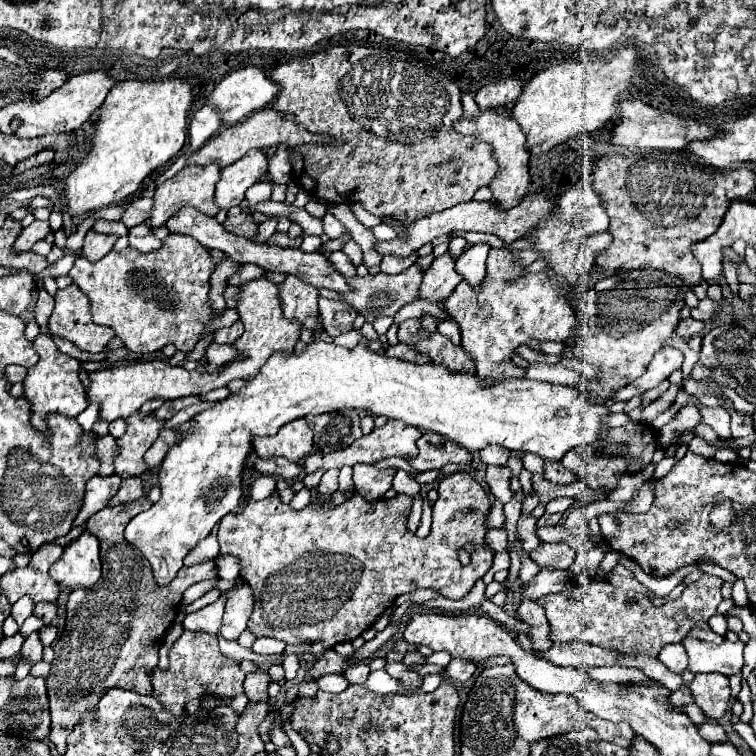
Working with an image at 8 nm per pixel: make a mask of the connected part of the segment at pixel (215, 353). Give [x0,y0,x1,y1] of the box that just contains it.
[207,344,239,366]

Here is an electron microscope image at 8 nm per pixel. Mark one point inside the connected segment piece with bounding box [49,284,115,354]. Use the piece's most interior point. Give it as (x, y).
(71, 319)

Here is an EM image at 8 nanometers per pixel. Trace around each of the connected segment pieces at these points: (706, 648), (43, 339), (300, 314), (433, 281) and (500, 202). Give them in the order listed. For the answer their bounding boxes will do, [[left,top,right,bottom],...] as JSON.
[[683,638,743,678],[23,334,87,432],[279,276,321,330],[419,254,461,304],[455,110,529,210]]

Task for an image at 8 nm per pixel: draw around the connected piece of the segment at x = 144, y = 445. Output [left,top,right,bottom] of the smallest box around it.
[115,412,163,478]

